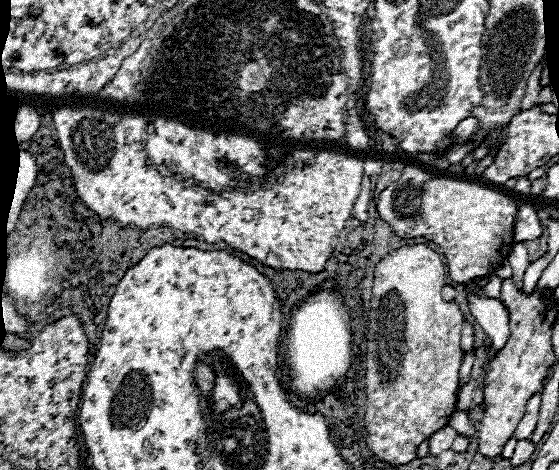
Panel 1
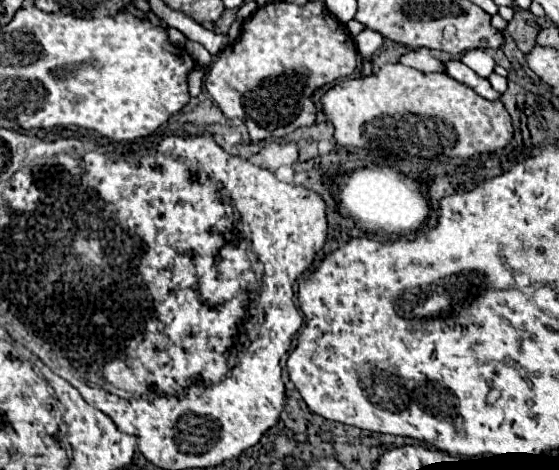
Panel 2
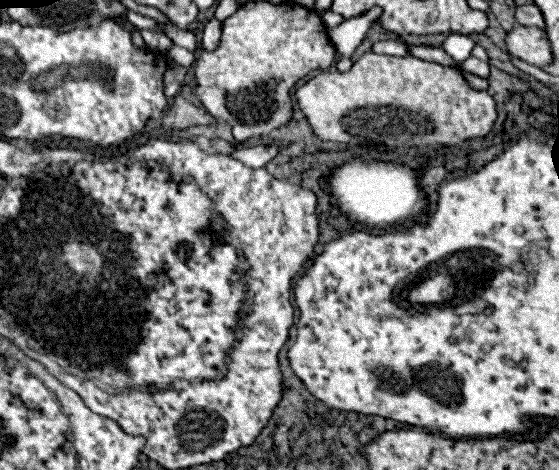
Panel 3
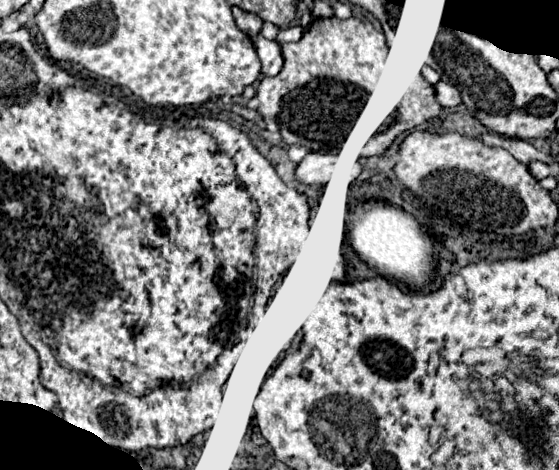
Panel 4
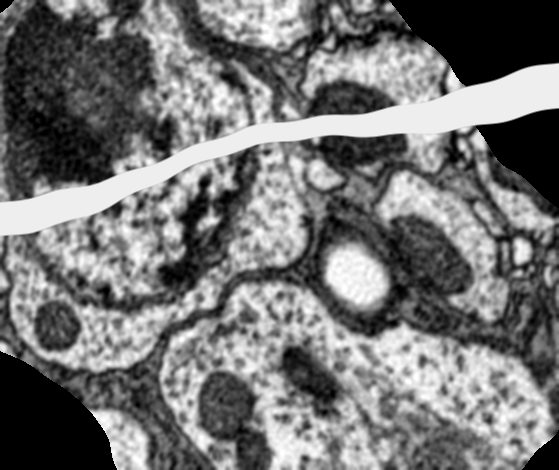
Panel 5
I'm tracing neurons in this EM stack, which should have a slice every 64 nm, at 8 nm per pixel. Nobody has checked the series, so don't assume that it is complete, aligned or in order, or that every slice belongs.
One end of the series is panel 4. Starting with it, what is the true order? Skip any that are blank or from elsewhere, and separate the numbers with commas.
4, 5, 2, 3, 1

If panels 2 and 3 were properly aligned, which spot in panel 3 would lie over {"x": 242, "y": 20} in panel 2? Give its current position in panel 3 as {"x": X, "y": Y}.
{"x": 219, "y": 18}

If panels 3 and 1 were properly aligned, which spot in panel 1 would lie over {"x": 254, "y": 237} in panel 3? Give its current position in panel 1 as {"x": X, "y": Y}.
{"x": 280, "y": 206}

